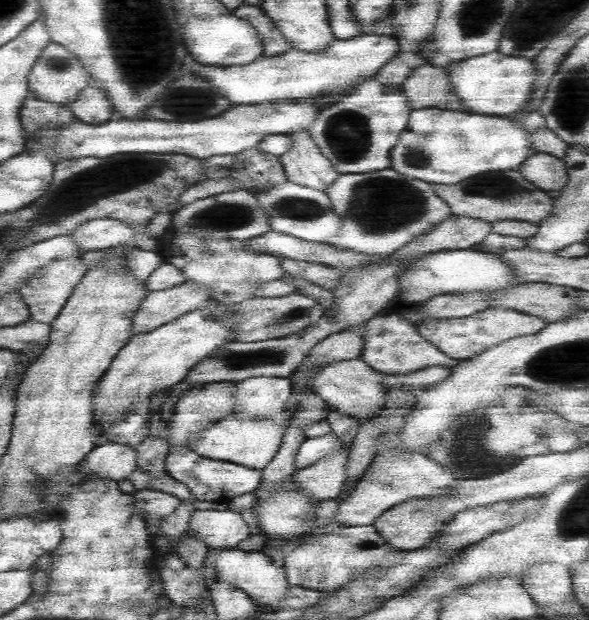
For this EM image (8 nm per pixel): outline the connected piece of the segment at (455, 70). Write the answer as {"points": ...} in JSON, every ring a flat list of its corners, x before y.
{"points":[[496,50,482,56,470,56,464,60,450,62,448,66,444,66,444,70,454,96,464,106,462,110,506,116,516,110,522,110,532,100,534,66,532,66,532,60,528,58,522,60,516,56,502,56]]}

